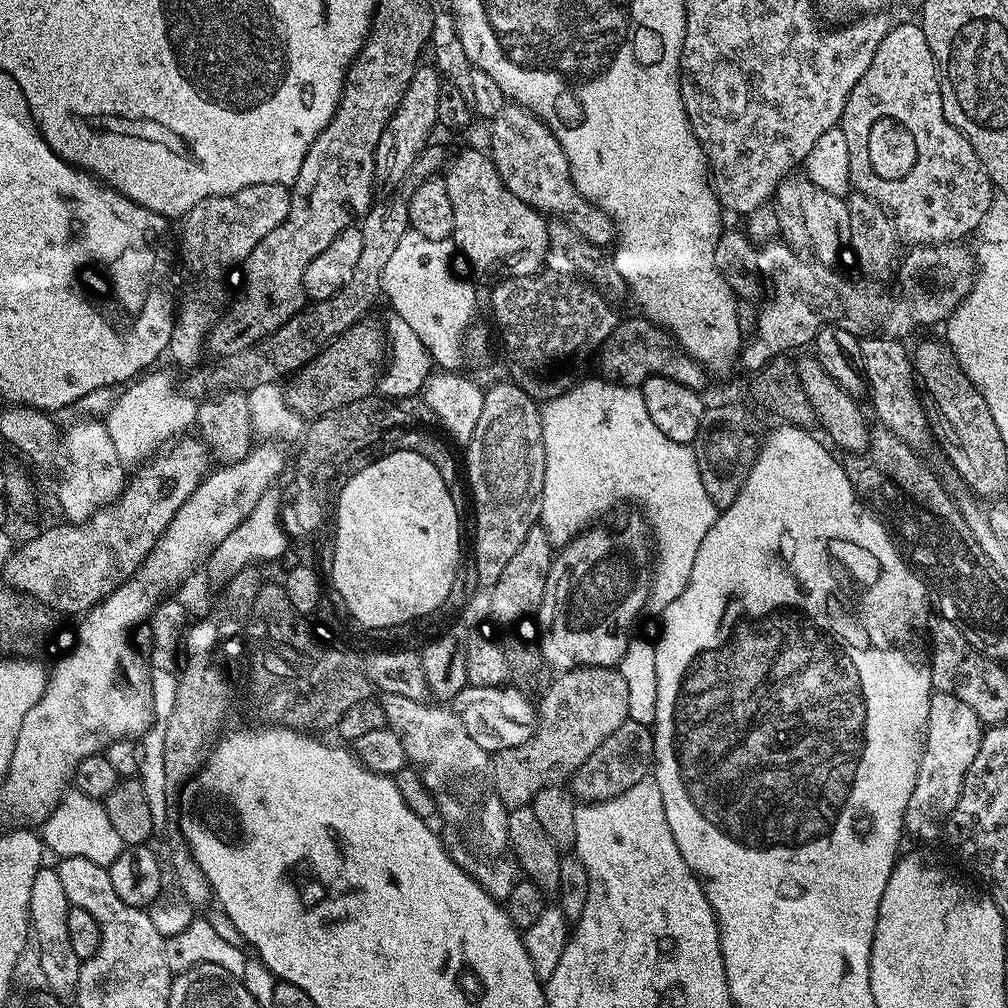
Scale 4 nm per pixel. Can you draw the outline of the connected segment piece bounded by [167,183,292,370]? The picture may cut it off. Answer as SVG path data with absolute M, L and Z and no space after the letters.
M255 184L246 186L237 192L231 192L225 196L208 196L198 206L188 211L183 217L184 229L178 232L178 260L184 263L188 271L188 277L184 280L184 293L179 293L176 320L172 324L172 333L168 343L168 356L180 367L195 369L201 363L201 356L213 334L213 329L220 323L222 313L229 307L230 295L228 296L228 284L224 279L228 276L231 268L239 269L244 259L286 218L290 210L291 191L283 184Z

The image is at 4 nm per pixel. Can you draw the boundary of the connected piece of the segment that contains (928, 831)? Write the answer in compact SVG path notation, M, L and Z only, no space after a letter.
M936 692L930 702L928 715L928 735L924 737L924 753L918 770L918 778L914 782L914 794L910 794L910 802L906 806L904 826L909 833L925 836L932 840L941 835L949 814L958 806L958 798L962 794L962 786L966 778L966 770L970 770L970 762L978 754L982 725L978 714L970 710L964 702L958 702L950 694Z

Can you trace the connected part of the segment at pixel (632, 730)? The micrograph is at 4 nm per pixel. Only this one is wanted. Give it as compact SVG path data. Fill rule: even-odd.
M627 720L582 766L578 766L576 773L570 777L570 791L577 801L595 802L618 798L618 794L626 794L630 786L638 786L642 778L646 778L653 771L656 763L656 738L653 729L642 722Z

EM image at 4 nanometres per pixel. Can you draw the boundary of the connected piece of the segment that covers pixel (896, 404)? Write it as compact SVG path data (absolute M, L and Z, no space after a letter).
M864 338L858 344L858 364L866 381L866 396L872 399L872 408L889 432L908 434L919 420L925 419L924 406L920 402L909 349L901 341L881 338Z

